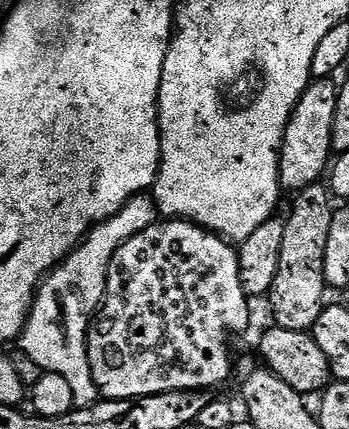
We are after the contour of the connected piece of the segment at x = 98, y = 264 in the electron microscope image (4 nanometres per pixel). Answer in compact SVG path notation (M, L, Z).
M136 194L119 212L98 222L81 239L80 246L42 281L21 332L19 348L27 352L44 373L63 376L63 380L71 384L74 407L89 406L98 401L97 385L89 363L89 327L105 300L107 272L115 252L131 236L151 225L147 199L145 194Z

